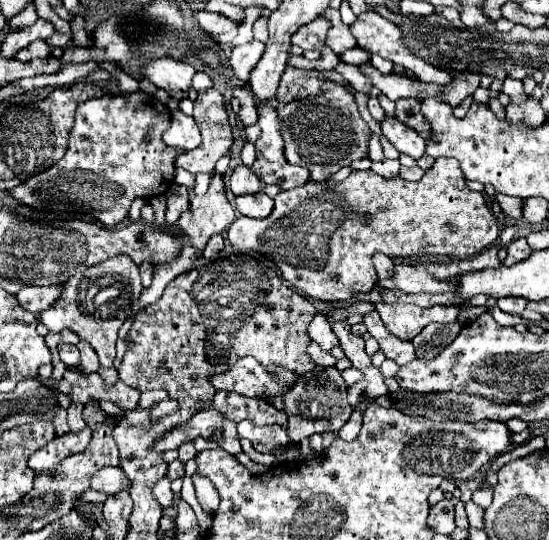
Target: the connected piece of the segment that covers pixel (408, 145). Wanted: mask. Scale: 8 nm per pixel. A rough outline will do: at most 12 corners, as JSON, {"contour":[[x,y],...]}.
{"contour":[[385,115],[381,131],[401,153],[419,159],[423,137]]}

